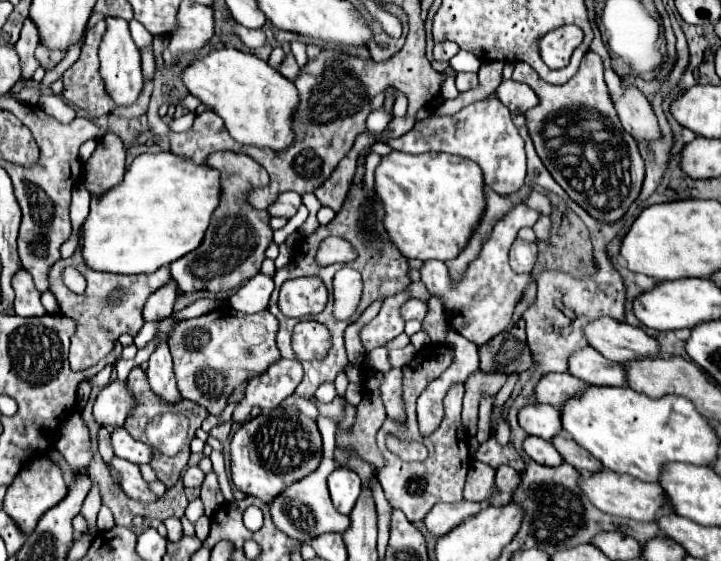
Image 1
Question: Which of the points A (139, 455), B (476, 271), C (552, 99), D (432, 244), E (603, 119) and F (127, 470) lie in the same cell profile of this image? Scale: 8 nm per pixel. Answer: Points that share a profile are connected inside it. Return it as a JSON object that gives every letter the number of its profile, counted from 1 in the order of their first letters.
{"A":1,"B":2,"C":3,"D":4,"E":3,"F":5}

